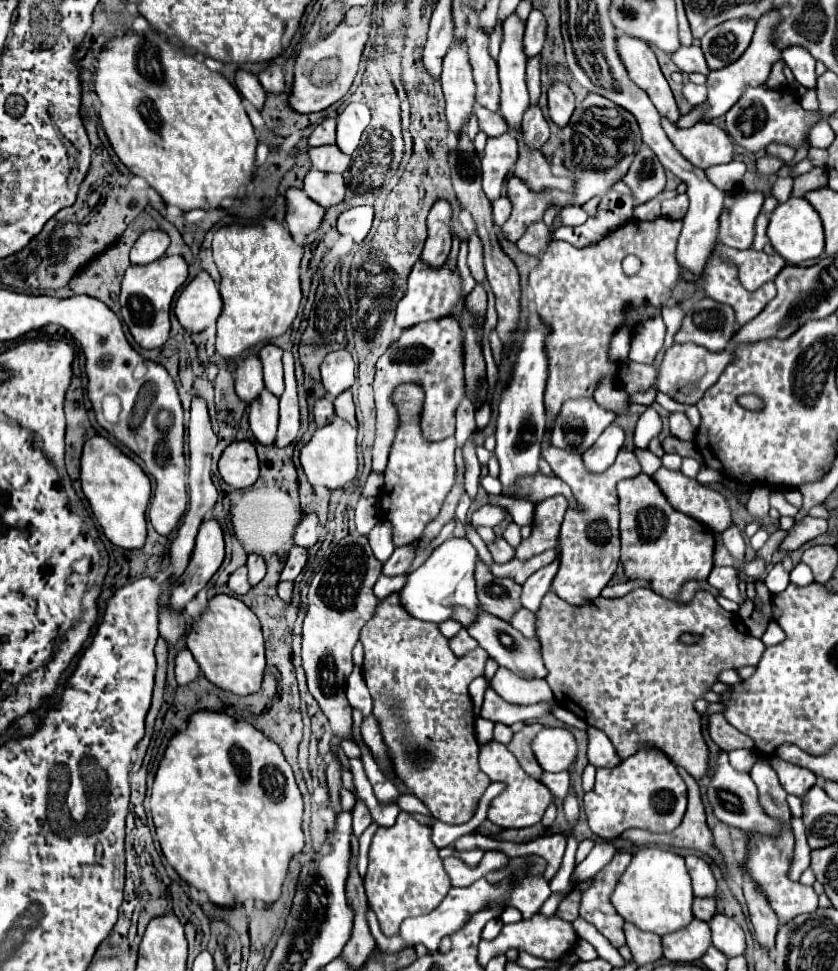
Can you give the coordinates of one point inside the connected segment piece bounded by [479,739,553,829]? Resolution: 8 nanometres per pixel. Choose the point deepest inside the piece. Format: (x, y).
(522, 804)

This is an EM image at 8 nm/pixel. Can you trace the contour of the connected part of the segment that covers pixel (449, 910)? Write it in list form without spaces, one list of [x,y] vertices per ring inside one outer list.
[[[543,873],[539,875],[523,875],[523,877],[507,877],[499,883],[489,883],[485,877],[475,881],[473,885],[469,887],[453,887],[447,897],[443,899],[443,903],[429,915],[425,917],[413,917],[413,919],[407,919],[403,921],[401,925],[401,931],[399,935],[393,935],[392,937],[385,937],[385,935],[378,934],[380,926],[375,913],[369,908],[367,912],[367,922],[372,935],[375,937],[377,951],[380,951],[383,955],[394,954],[405,947],[415,947],[417,943],[423,943],[431,953],[439,947],[439,941],[441,937],[445,935],[453,935],[457,929],[461,929],[469,917],[473,917],[473,913],[481,911],[481,909],[487,909],[487,907],[515,907],[523,913],[525,919],[533,917],[537,913],[537,909],[541,909],[541,905],[545,903],[545,899],[551,895],[551,887],[549,887],[549,881],[545,879]]]

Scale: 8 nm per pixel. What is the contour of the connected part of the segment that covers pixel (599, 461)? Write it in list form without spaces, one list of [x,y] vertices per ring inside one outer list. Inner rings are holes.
[[[609,425],[603,435],[597,439],[597,443],[583,453],[583,465],[589,469],[589,473],[601,473],[609,469],[623,445],[625,433],[619,425]]]

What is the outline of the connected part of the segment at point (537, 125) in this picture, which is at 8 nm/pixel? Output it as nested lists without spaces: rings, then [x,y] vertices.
[[[529,105],[521,125],[525,129],[525,141],[529,147],[541,149],[541,145],[549,139],[549,123],[545,121],[539,105]]]

